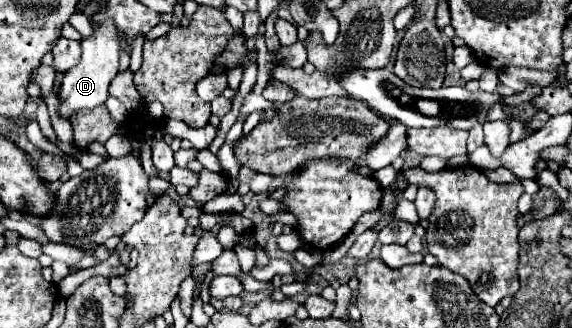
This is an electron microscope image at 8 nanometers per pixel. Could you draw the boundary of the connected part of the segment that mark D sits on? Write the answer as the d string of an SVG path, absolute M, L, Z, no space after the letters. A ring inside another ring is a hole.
M105 19L99 25L93 25L93 33L81 41L81 49L83 53L79 63L65 73L59 87L59 111L65 119L69 119L77 109L93 109L97 105L103 105L109 97L107 87L119 71L119 39L113 19Z

